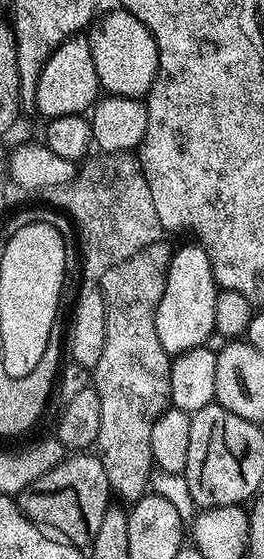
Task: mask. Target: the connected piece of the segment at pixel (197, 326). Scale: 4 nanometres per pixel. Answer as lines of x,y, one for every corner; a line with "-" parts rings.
189,244
183,249
173,250
164,295
160,295
160,303
156,307
156,335
164,351
171,355
203,348
209,342
206,340
215,336
216,299
220,292
218,282
214,279
210,260
202,246

